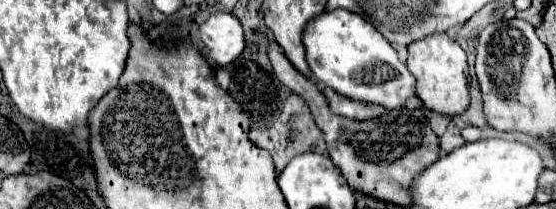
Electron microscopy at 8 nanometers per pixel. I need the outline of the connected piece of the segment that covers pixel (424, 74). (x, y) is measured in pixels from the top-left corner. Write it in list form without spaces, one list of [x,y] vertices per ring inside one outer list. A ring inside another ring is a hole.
[[[435,32],[423,40],[409,44],[409,58],[407,68],[415,76],[415,94],[423,102],[427,110],[447,114],[451,118],[461,116],[469,108],[469,68],[467,68],[467,54],[463,48],[449,38],[445,32]]]

